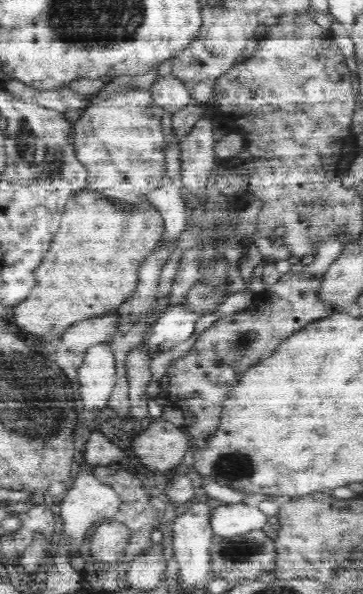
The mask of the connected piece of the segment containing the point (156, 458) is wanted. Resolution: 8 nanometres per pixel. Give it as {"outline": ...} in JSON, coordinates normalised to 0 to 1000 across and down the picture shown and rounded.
{"outline":[[[430,707],[372,737],[364,754],[408,790],[452,796],[507,774],[521,746],[512,729],[504,719]]]}

